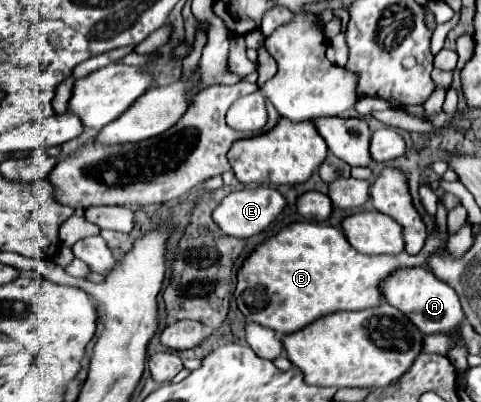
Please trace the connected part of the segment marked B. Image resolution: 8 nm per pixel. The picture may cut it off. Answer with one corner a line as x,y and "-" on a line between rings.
317,221
292,223
292,225
284,227
278,235
266,239
262,245
258,245
252,251
252,255
244,261
242,269
238,271
238,285
234,291
234,299
236,299
238,309
244,313
244,317
248,321
268,327
268,329
276,331
278,335
290,335
290,333
296,333
296,331
304,329
306,325
314,323
322,315
330,315
336,311
362,311
368,307
378,307
384,301
380,283
392,271
424,265
428,255
432,255
432,251
436,251
446,241
448,241
448,231
440,231
438,225
434,223
434,229
432,229
424,249
418,255
408,255
406,251
402,251
398,257
362,255
348,243
346,235
338,227
330,227
324,222
318,223

